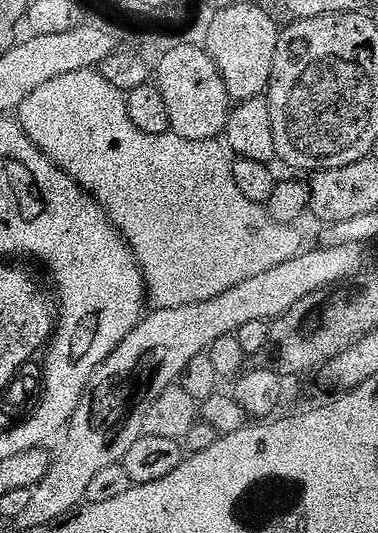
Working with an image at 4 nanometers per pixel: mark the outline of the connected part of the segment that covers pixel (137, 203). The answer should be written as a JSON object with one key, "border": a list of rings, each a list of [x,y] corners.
{"border":[[[97,70],[64,73],[64,77],[56,77],[52,81],[47,81],[45,85],[40,85],[40,89],[36,89],[36,93],[32,93],[32,97],[23,101],[16,115],[22,128],[26,130],[28,138],[60,170],[67,171],[79,183],[104,208],[106,215],[122,232],[126,243],[136,257],[136,261],[142,266],[142,276],[146,278],[146,298],[149,306],[155,311],[176,309],[180,305],[196,305],[200,301],[212,301],[212,297],[220,297],[220,293],[224,293],[236,285],[241,285],[244,281],[249,281],[251,277],[256,277],[276,265],[284,265],[284,261],[296,257],[303,250],[302,235],[297,231],[299,229],[297,226],[276,221],[266,212],[263,204],[248,201],[248,197],[244,197],[244,193],[240,193],[239,187],[236,186],[231,156],[218,139],[206,139],[201,143],[200,141],[181,139],[179,135],[173,133],[168,135],[140,133],[140,129],[136,129],[136,125],[132,125],[132,117],[128,113],[125,94],[117,91],[112,85],[108,85],[108,81],[104,81],[104,77],[98,74]]]}

